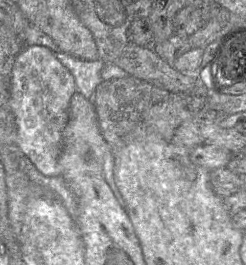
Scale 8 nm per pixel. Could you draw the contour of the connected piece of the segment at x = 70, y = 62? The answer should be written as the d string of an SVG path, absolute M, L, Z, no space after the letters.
M61 51L55 52L55 56L73 75L76 92L92 100L97 86L103 81L101 70L105 63L100 59L81 60Z

